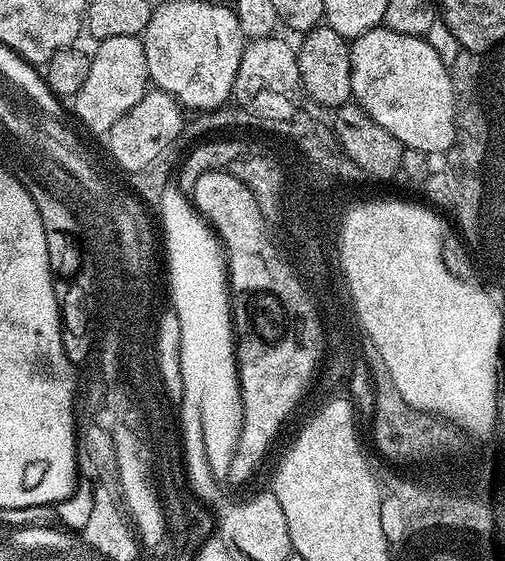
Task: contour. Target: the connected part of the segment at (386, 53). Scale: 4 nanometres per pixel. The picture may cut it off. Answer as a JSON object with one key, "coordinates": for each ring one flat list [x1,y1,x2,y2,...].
{"coordinates":[[383,26,371,28,366,34,355,37,350,47,352,100,360,105,367,116,374,118,374,122,378,122,382,130,390,130,390,134,394,134,394,138,398,138,398,142,405,148,422,150,429,154,446,153,455,142,452,138,452,120,457,115,458,100,452,89,449,67,443,64,433,47,424,38,398,34]]}

